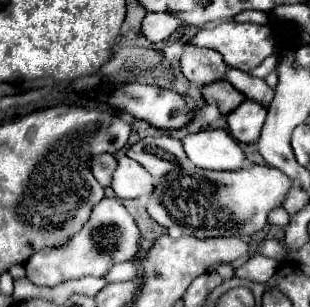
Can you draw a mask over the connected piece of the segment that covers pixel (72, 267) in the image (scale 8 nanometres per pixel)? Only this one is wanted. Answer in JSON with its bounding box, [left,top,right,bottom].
[24,198,138,286]

